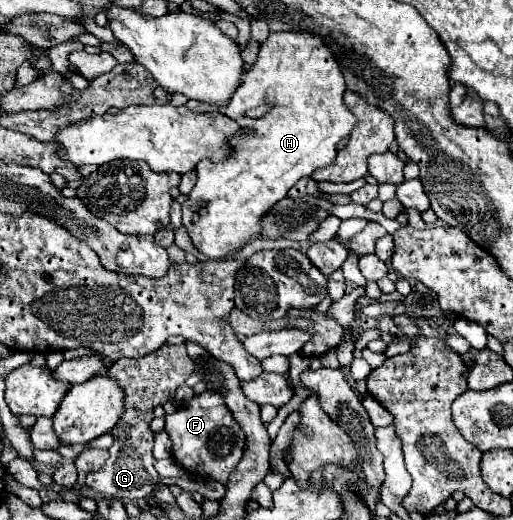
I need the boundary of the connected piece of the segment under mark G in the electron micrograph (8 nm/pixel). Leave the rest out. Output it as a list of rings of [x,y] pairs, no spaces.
[[[162,345],[158,351],[148,353],[138,359],[118,359],[110,369],[108,375],[118,379],[126,391],[126,411],[120,421],[114,425],[114,445],[110,447],[110,459],[102,471],[86,475],[84,487],[90,487],[104,497],[110,499],[142,499],[148,497],[156,483],[158,473],[154,469],[154,455],[152,455],[152,431],[150,421],[154,419],[153,409],[170,401],[178,389],[194,371],[194,363],[186,353],[186,345]]]

